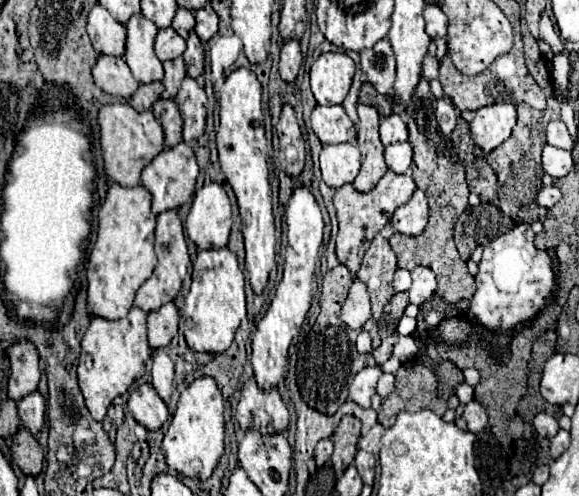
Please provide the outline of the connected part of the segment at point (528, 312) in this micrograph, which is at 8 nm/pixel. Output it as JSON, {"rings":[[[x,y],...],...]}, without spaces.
{"rings":[[[519,224],[485,246],[479,272],[475,274],[477,290],[469,300],[469,308],[465,310],[467,320],[477,322],[485,330],[501,334],[521,322],[531,320],[547,306],[551,294],[555,292],[553,262],[545,250],[535,248],[533,238],[535,232],[531,226]]]}

